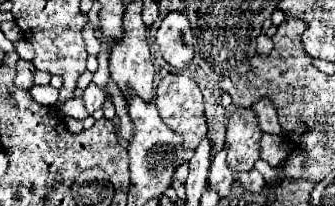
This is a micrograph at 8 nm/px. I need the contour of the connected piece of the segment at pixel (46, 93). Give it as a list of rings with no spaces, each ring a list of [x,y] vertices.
[[[49,85],[33,86],[31,88],[31,95],[41,105],[55,105],[55,101],[57,101],[57,89]]]

